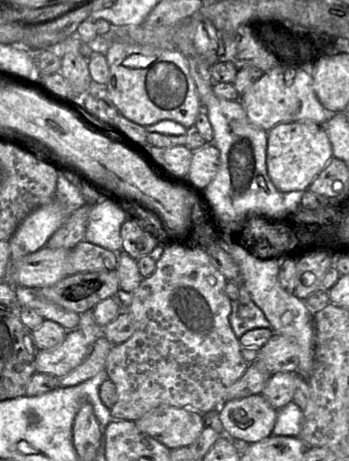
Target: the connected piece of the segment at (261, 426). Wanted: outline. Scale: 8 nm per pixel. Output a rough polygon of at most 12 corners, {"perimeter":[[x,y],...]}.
{"perimeter":[[257,394],[223,403],[227,436],[272,435],[277,412]]}

